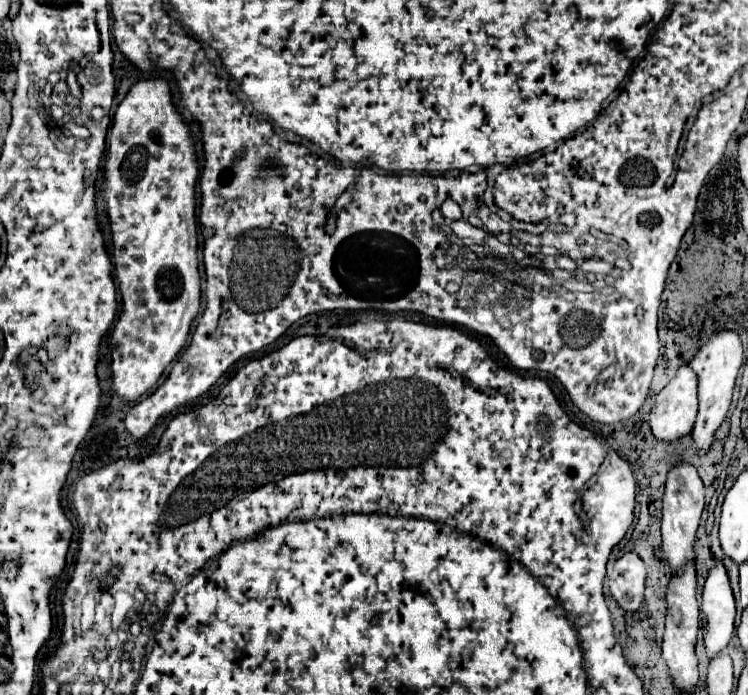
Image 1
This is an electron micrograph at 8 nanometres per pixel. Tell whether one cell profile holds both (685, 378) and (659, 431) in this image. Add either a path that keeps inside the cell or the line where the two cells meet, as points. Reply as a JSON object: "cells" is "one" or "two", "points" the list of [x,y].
{"cells":"one","points":[[674,390],[664,421]]}

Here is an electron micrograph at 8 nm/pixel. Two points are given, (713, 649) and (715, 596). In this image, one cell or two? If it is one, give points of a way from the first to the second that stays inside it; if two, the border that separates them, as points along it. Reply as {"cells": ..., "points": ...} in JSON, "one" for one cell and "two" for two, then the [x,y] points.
{"cells":"one","points":[[714,623]]}

